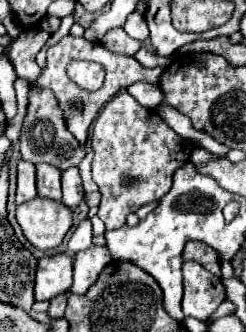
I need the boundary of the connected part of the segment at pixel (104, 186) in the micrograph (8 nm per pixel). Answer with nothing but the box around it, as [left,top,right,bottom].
[93,91,193,231]

